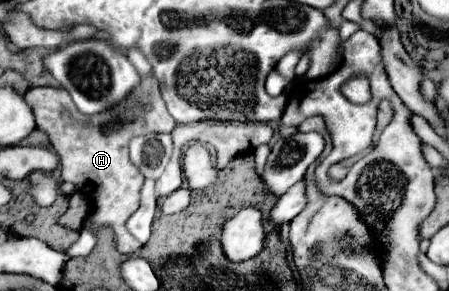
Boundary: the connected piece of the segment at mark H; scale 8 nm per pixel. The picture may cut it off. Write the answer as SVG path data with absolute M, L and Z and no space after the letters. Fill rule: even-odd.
M154 73L142 77L138 87L118 105L112 105L96 115L82 115L74 107L68 91L62 87L32 87L26 91L24 97L30 107L34 107L38 129L48 135L54 151L60 157L62 181L71 182L94 197L90 220L87 226L80 229L76 245L71 245L66 253L70 258L88 256L96 246L96 237L91 231L100 225L112 225L118 245L124 247L118 251L136 253L140 245L128 233L126 221L140 207L140 189L144 179L130 163L126 147L134 135L172 131L172 115L164 105L164 99L160 95L160 83Z

